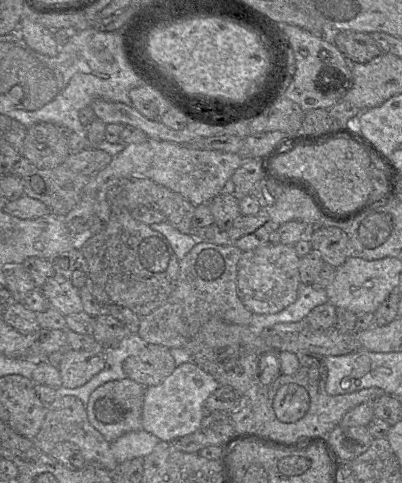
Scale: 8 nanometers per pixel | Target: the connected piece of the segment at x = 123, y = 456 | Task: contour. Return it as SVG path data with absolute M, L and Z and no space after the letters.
M139 430L120 436L111 443L110 448L117 462L123 463L135 458L145 458L159 442L157 437L144 430Z

